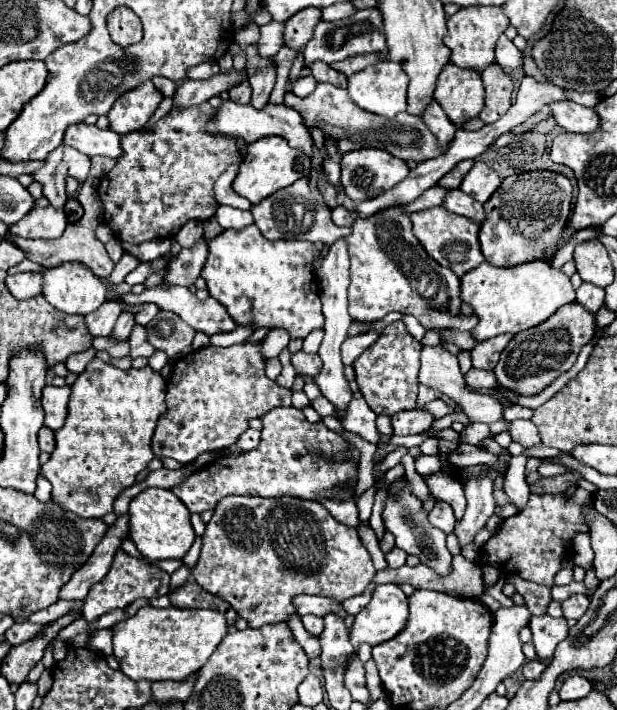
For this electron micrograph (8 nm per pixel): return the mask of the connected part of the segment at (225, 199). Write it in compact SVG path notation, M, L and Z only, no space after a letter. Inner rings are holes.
M229 167L219 179L217 179L217 185L215 185L215 195L217 195L217 201L221 205L231 205L231 207L239 207L239 209L249 209L251 203L249 199L237 195L233 191L233 179L237 175L239 167Z

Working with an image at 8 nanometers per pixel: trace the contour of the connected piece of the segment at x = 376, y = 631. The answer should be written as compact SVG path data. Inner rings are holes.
M377 585L369 601L369 635L353 635L353 647L359 649L363 643L375 647L405 627L407 597L399 585Z

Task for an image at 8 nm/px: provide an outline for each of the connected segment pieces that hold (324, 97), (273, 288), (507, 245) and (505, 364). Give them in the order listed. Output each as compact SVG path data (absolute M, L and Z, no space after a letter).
M318 83L312 94L305 98L297 97L292 92L285 93L285 105L299 109L305 124L308 127L321 127L325 137L335 137L339 143L341 153L353 151L353 149L363 149L363 147L377 147L377 149L387 149L391 155L403 159L403 161L427 161L433 159L445 149L439 147L439 141L433 133L429 133L427 125L415 117L409 115L407 111L397 113L395 117L387 119L383 115L373 115L361 107L357 107L345 89L339 89L330 83Z
M249 225L247 229L235 231L225 229L217 237L209 241L209 255L203 265L201 277L207 281L207 291L213 299L223 303L229 311L229 315L239 325L255 325L255 327L281 327L287 329L291 339L301 337L305 339L313 329L323 327L323 313L321 305L317 303L317 279L313 275L311 263L319 255L319 251L309 241L297 241L297 239L281 239L281 241L269 241L261 235L261 231L255 225Z
M529 171L503 179L503 185L489 197L485 207L485 221L479 231L483 257L497 267L513 267L529 261L545 261L545 251L555 245L565 229L571 211L571 183L567 177L553 171Z
M569 303L541 325L535 325L533 329L527 329L525 333L517 333L513 337L493 369L495 379L499 385L517 391L523 397L535 397L561 373L569 371L575 365L581 347L591 341L593 333L595 315L583 309L579 303Z

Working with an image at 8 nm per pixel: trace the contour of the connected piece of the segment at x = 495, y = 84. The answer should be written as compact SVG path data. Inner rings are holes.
M497 63L489 65L485 69L485 105L479 113L479 119L489 125L497 121L501 115L507 113L511 107L511 95L513 95L513 79L509 73L505 73Z

